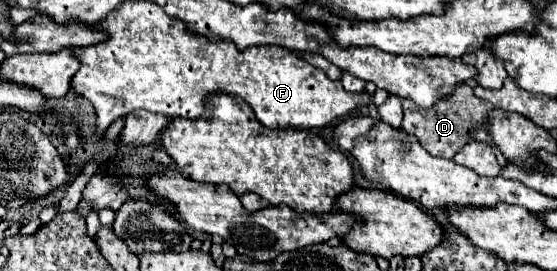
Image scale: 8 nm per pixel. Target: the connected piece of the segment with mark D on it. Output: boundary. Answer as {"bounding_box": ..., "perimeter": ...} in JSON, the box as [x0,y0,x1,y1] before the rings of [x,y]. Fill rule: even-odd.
{"bounding_box":[403,84,491,158],"perimeter":[[[457,84],[455,90],[449,94],[449,98],[441,98],[439,102],[435,102],[435,106],[431,108],[419,108],[415,102],[411,100],[403,100],[403,130],[407,134],[417,136],[419,144],[431,154],[431,156],[439,156],[439,158],[453,158],[457,150],[461,150],[467,142],[471,142],[469,132],[473,130],[473,126],[483,124],[487,120],[487,114],[491,110],[491,102],[481,100],[473,94],[473,88],[469,84]]]}

